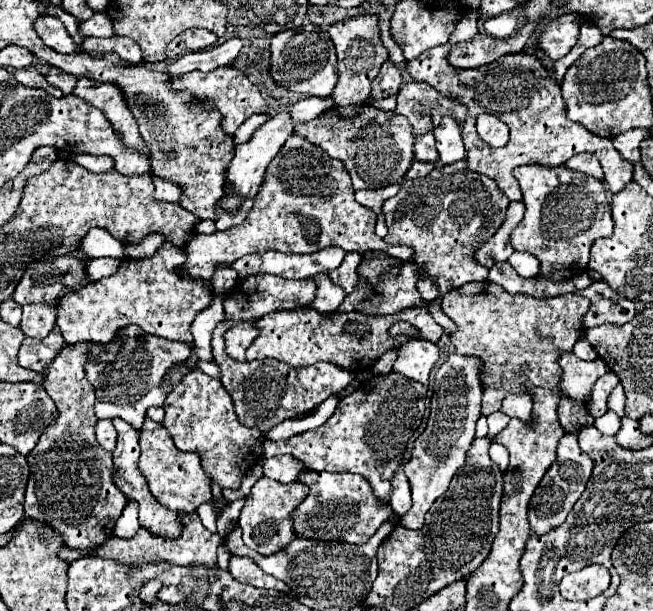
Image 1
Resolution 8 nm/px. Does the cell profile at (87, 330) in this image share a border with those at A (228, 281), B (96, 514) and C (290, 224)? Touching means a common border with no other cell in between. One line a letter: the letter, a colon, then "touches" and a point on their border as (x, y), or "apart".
A: touches (213, 285)
B: touches (82, 342)
C: touches (196, 278)

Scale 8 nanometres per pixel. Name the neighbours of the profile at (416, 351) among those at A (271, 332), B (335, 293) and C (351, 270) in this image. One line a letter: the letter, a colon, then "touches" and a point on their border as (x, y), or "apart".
A: touches (426, 340)
B: apart
C: apart

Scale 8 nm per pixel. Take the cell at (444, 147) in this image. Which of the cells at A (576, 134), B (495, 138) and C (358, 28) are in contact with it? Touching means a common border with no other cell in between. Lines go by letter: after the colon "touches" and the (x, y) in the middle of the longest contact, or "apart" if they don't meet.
A: touches (463, 142)
B: apart
C: apart

